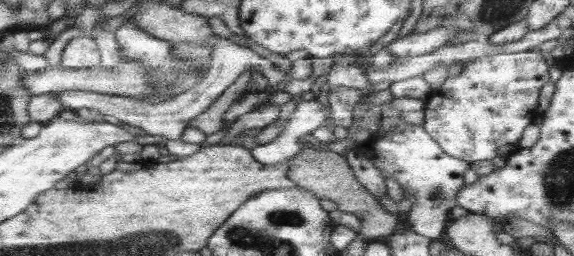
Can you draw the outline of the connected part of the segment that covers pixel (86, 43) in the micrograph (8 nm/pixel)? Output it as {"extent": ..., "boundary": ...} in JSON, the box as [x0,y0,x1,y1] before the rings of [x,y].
{"extent":[61,36,102,68],"boundary":[[[78,36],[64,46],[61,63],[65,68],[93,68],[102,61],[100,50],[93,37]]]}

